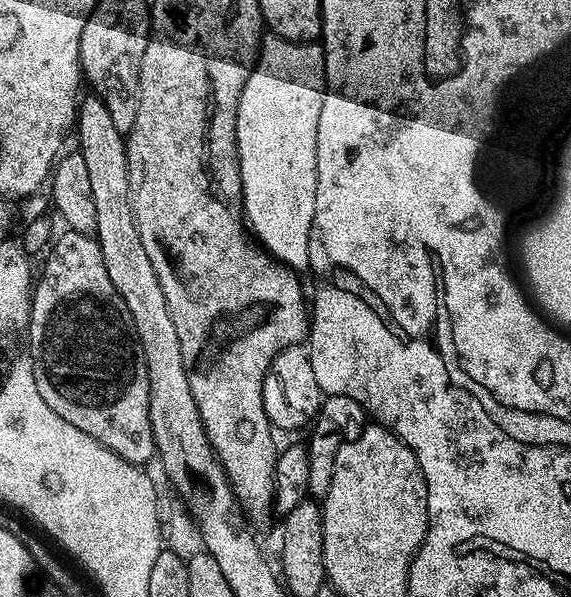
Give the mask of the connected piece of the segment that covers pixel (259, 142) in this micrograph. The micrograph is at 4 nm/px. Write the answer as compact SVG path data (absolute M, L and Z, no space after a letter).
M268 35L260 42L256 63L238 99L236 146L240 164L242 217L247 224L248 221L252 224L253 235L269 249L267 252L279 264L287 265L292 271L308 269L310 227L314 223L318 187L318 119L322 115L325 92L323 48L316 43L287 41L275 35Z

